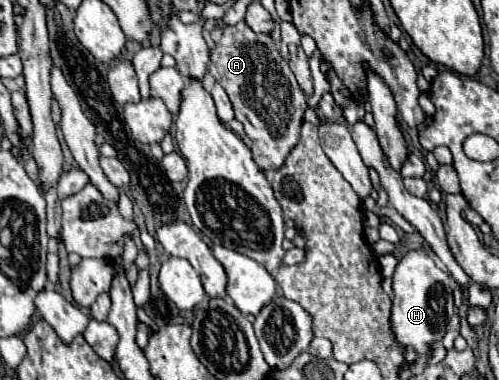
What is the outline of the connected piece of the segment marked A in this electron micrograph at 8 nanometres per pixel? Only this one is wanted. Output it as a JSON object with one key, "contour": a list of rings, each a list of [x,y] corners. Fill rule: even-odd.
{"contour":[[[242,20],[234,26],[224,28],[222,40],[210,52],[208,72],[226,90],[232,106],[234,118],[242,122],[244,132],[252,140],[252,158],[266,174],[284,166],[288,152],[300,140],[300,126],[306,112],[306,96],[296,84],[288,62],[280,56],[274,40],[264,34],[252,32],[252,28]]]}

